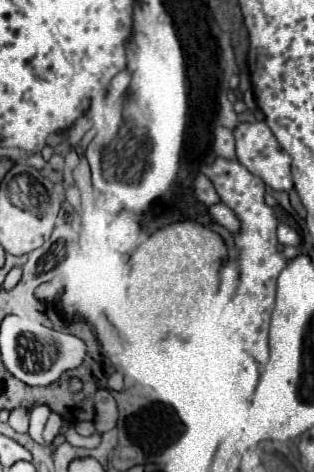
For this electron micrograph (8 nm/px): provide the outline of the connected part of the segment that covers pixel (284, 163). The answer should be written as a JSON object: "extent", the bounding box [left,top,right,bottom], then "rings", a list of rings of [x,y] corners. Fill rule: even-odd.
{"extent":[233,122,293,190],"rings":[[[241,122],[233,130],[235,142],[237,142],[237,160],[251,170],[251,174],[263,178],[263,182],[273,188],[273,190],[291,190],[293,188],[293,178],[291,178],[291,156],[281,150],[279,142],[275,140],[273,132],[265,122]]]}

